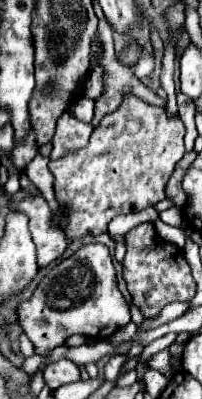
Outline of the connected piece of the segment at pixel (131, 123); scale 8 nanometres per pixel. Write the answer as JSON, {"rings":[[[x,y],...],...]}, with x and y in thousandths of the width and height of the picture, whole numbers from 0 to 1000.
{"rings":[[[619,238],[579,278],[530,288],[500,313],[460,328],[441,363],[381,383],[342,383],[282,404],[243,404],[243,429],[272,444],[262,479],[272,499],[342,519],[332,539],[332,599],[381,599],[411,589],[490,589],[530,579],[530,564],[559,544],[708,529],[817,499],[817,464],[876,414],[916,388],[906,368],[916,313],[886,293],[837,293],[817,268],[748,268],[738,258],[678,248],[668,238]]]}

